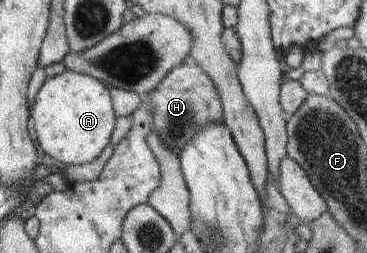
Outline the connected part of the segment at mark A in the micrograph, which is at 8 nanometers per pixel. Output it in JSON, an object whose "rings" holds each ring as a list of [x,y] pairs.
{"rings":[[[64,70],[47,78],[37,93],[32,111],[38,143],[62,166],[92,163],[111,142],[115,128],[109,88],[95,77]]]}

